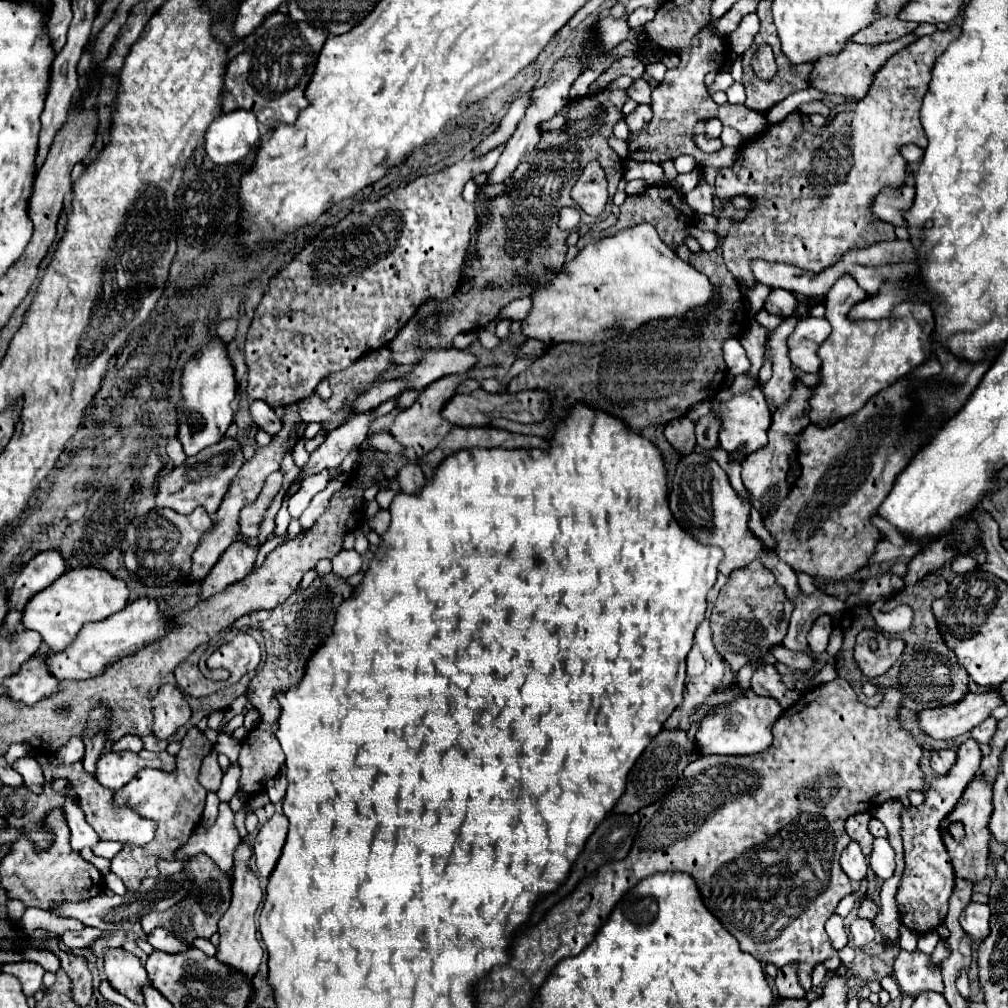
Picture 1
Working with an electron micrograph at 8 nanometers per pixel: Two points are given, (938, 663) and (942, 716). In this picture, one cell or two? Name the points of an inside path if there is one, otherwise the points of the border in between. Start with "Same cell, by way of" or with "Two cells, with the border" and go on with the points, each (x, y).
Two cells, with the border (916, 714), (925, 709), (953, 706), (955, 703), (960, 703), (965, 698), (965, 695), (968, 695), (968, 692), (970, 692)

